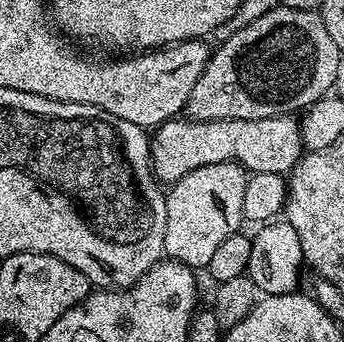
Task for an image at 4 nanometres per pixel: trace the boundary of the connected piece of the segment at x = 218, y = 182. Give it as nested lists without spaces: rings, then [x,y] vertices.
[[[229,160],[212,166],[200,166],[200,170],[192,170],[192,174],[184,174],[184,178],[169,185],[166,192],[165,255],[191,270],[209,266],[216,246],[243,227],[247,179],[246,169]]]

